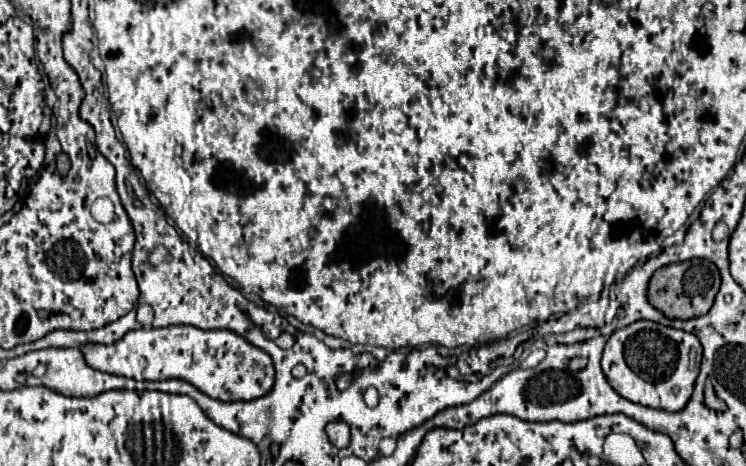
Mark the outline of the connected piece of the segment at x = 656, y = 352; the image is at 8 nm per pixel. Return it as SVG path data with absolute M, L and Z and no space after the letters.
M639 320L617 332L605 344L601 366L611 388L623 398L667 412L679 412L687 406L701 364L701 342L695 334L667 328L655 322Z

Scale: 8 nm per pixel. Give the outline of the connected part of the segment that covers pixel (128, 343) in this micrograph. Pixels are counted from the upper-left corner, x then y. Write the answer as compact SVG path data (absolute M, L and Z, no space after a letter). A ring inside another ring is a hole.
M195 326L141 328L127 332L115 344L87 344L81 350L87 364L101 372L155 382L177 378L217 400L255 400L255 396L263 396L263 392L271 388L271 380L275 380L271 358L259 352L259 348L251 348L247 340L231 330L199 330Z

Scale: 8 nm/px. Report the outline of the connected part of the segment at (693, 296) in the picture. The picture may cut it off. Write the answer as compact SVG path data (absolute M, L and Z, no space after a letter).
M693 258L687 262L677 262L677 264L669 264L659 268L647 288L647 300L651 306L655 306L659 312L663 312L667 318L679 318L679 320L689 320L689 318L697 318L709 312L709 308L713 306L715 294L719 292L719 270L715 264L701 260L701 258Z

